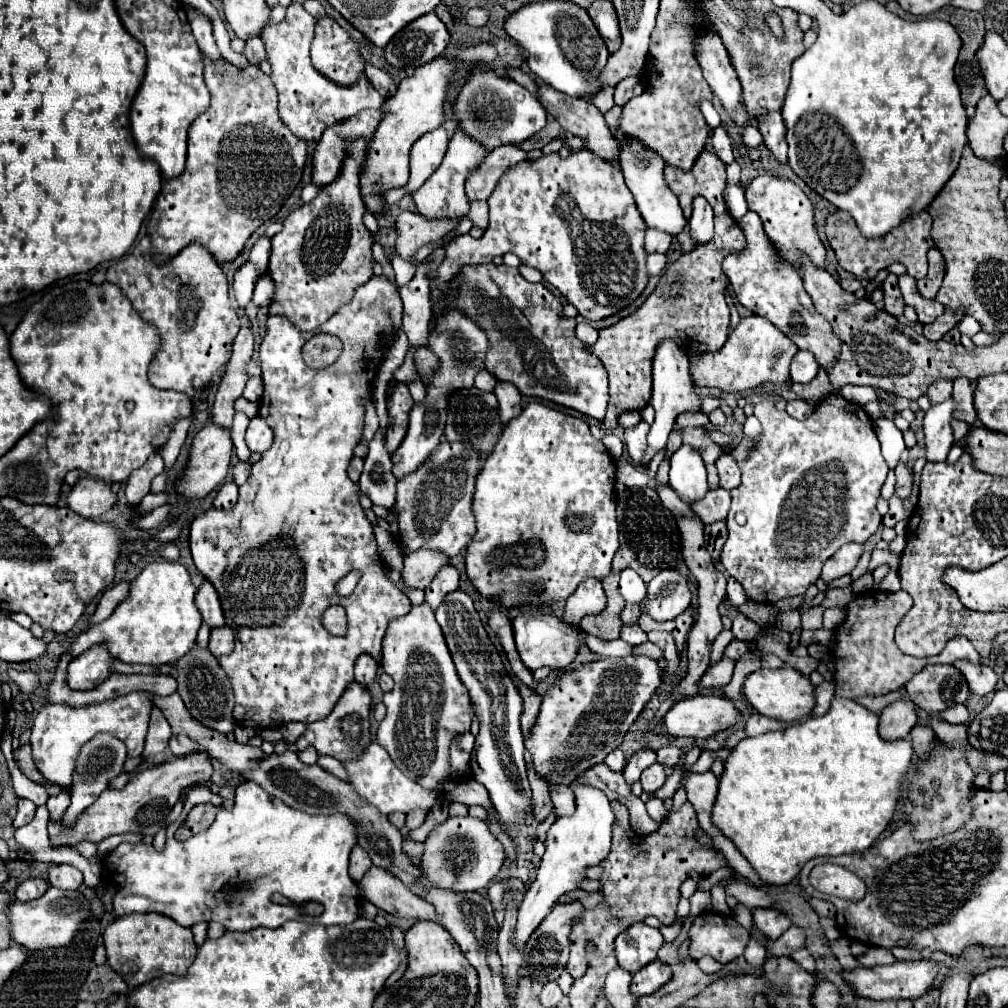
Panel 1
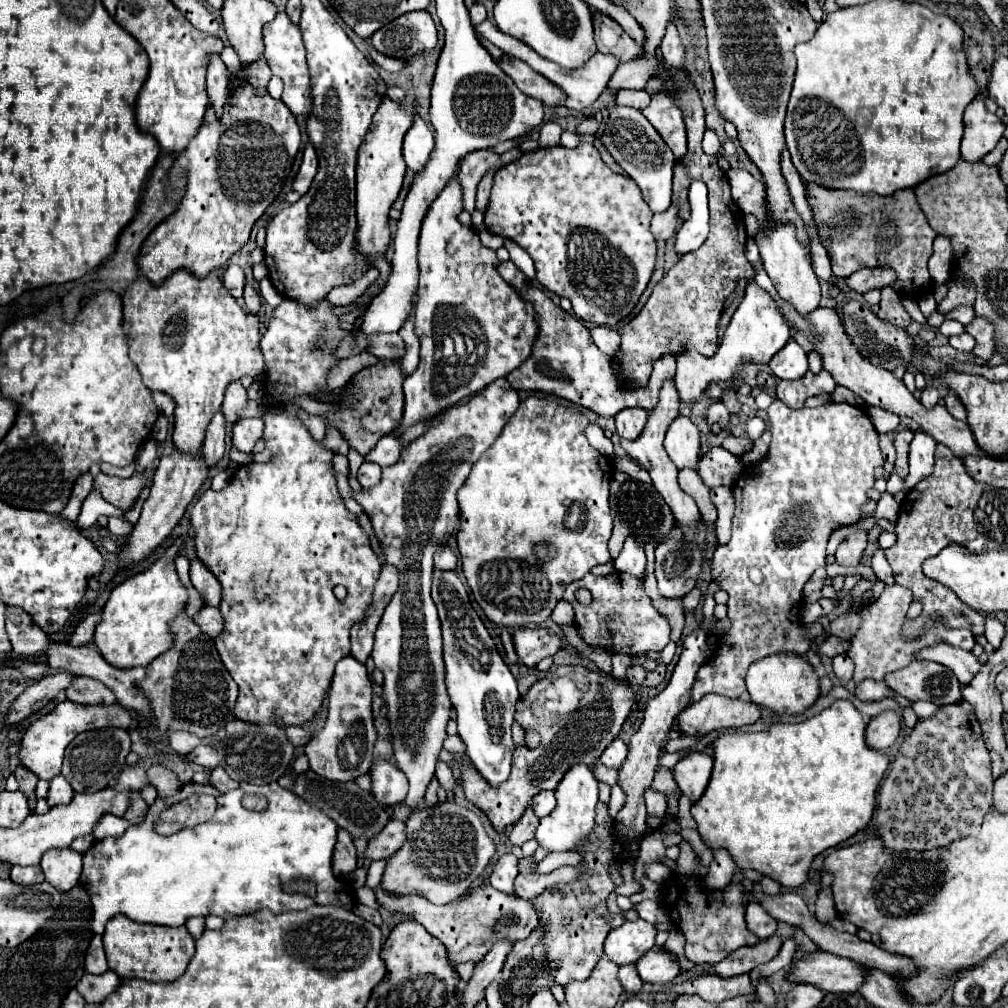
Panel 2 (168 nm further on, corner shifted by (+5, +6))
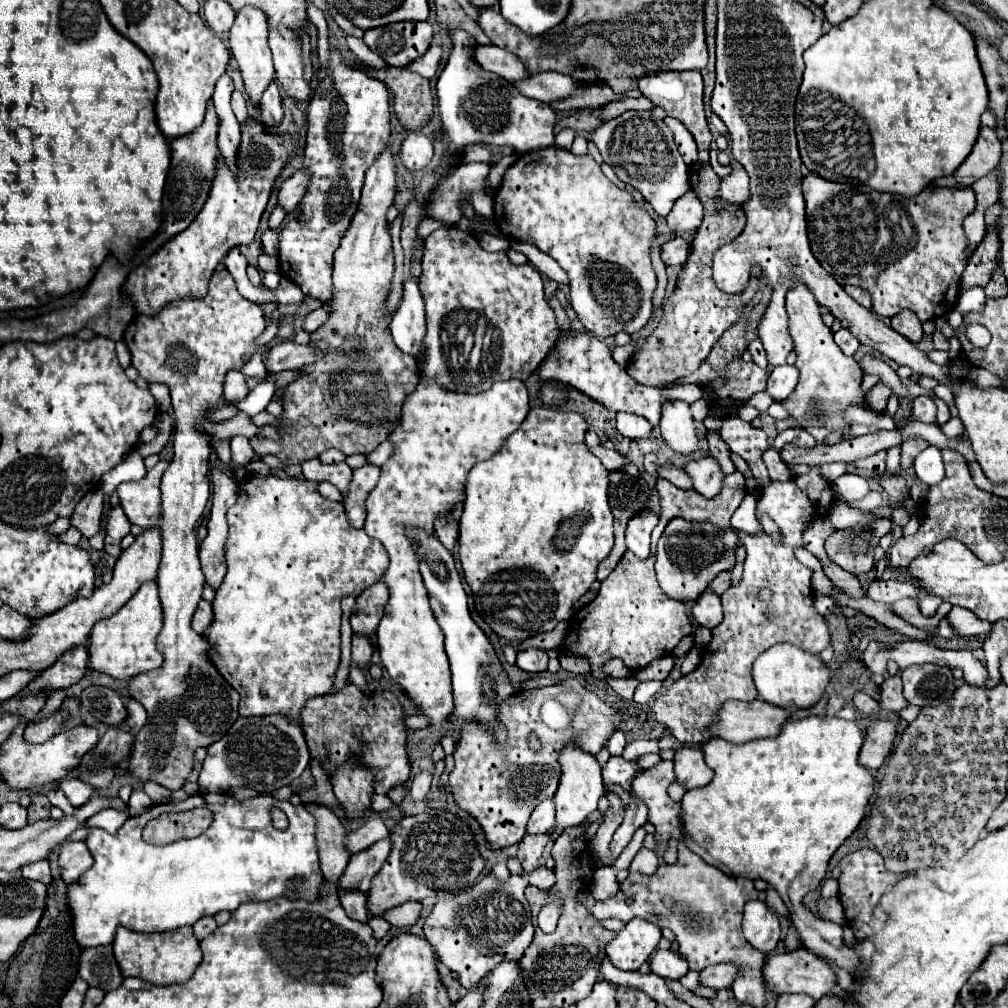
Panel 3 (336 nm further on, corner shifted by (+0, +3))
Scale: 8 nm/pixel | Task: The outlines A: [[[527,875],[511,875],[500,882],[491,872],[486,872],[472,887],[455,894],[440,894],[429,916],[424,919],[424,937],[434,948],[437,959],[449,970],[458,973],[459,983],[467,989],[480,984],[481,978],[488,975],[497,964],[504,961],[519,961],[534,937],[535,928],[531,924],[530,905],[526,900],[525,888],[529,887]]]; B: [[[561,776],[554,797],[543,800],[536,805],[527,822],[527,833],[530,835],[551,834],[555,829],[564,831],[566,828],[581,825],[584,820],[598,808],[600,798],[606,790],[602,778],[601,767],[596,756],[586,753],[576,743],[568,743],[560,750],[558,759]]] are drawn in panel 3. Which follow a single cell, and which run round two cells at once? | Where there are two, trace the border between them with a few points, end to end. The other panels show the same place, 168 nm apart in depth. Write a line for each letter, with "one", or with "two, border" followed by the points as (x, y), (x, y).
A: one
B: two, border (551, 798), (554, 805), (555, 828)

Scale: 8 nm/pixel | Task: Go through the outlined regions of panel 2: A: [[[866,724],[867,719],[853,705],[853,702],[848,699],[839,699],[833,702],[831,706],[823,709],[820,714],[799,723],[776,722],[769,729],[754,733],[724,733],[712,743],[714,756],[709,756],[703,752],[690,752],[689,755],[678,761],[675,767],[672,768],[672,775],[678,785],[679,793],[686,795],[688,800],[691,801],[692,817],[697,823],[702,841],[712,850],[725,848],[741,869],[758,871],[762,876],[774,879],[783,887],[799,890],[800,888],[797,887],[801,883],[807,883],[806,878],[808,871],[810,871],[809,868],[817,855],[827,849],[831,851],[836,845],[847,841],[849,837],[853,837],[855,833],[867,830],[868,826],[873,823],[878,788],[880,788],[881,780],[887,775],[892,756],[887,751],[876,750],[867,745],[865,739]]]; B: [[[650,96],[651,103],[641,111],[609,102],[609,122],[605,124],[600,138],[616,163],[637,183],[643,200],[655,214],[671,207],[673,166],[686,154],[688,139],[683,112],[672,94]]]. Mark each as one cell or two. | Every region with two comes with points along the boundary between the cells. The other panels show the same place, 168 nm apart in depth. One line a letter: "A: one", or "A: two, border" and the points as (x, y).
A: two, border (713, 756), (708, 783), (700, 797), (692, 804)
B: two, border (641, 111), (640, 113), (650, 123), (677, 159)

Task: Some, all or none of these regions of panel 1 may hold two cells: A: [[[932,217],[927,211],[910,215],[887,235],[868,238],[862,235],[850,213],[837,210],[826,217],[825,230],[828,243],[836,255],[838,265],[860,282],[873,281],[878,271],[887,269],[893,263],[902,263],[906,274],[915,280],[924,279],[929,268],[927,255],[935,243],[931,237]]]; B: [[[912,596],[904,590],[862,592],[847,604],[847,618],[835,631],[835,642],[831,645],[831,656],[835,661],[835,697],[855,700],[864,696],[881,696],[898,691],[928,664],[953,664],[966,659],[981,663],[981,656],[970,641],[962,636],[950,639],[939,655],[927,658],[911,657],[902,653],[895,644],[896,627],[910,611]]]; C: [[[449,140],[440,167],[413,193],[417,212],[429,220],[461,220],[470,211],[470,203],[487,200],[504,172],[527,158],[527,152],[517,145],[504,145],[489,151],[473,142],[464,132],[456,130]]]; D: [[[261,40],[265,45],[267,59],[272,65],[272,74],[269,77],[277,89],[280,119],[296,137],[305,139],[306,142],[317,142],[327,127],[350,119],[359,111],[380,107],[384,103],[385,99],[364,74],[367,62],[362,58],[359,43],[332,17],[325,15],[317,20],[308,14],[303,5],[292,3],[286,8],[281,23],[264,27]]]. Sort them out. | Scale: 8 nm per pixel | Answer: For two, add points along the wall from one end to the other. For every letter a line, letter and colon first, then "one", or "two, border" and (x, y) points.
A: one
B: one
C: two, border (489, 151), (465, 178), (464, 192), (471, 201)
D: two, border (316, 19), (309, 49), (311, 64), (328, 79), (344, 86), (353, 84), (364, 76)

